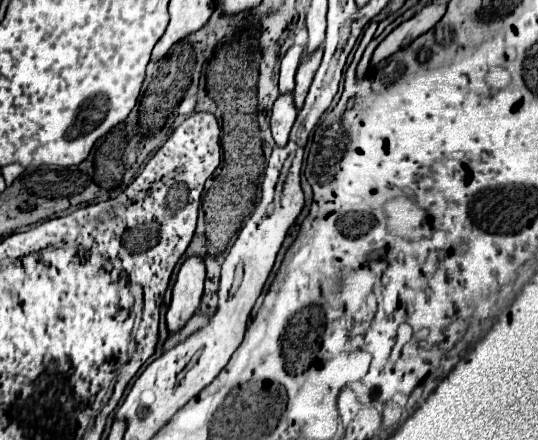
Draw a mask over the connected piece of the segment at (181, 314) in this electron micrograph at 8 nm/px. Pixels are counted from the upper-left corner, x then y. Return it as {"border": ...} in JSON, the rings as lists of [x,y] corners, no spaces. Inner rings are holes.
{"border":[[[190,256],[182,264],[174,290],[172,290],[172,304],[166,314],[168,330],[174,334],[180,330],[186,320],[200,308],[200,298],[204,292],[206,280],[206,264],[202,256]]]}

